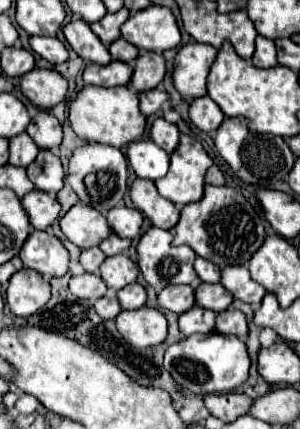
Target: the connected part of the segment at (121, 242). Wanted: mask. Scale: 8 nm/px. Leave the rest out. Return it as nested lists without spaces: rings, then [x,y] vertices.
[[[110,233],[110,235],[100,243],[100,249],[102,249],[104,255],[108,255],[108,257],[128,251],[128,247],[130,247],[130,239],[116,237],[116,233]]]

